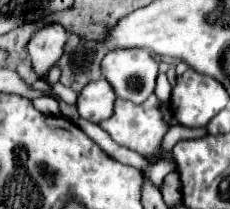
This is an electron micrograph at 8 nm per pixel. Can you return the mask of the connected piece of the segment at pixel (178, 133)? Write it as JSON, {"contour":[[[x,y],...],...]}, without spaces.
{"contour":[[[172,126],[168,130],[168,134],[164,136],[164,142],[162,142],[162,150],[168,152],[174,148],[176,142],[180,140],[190,140],[190,138],[200,138],[200,136],[206,136],[208,130],[206,128],[184,128],[184,126]]]}

